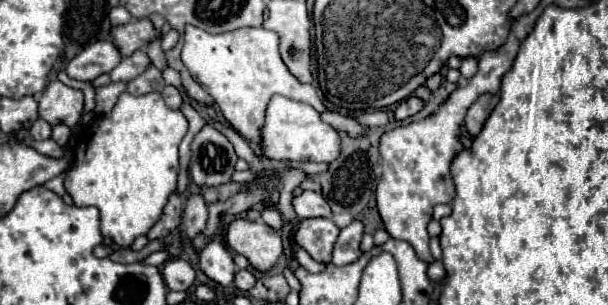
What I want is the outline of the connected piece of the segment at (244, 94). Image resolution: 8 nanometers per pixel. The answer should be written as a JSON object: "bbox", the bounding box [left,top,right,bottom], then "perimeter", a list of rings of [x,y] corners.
{"bbox":[182,26,328,146],"perimeter":[[[186,26],[182,62],[188,68],[190,76],[206,88],[206,92],[220,106],[224,118],[230,126],[248,142],[260,146],[260,132],[264,124],[264,114],[270,98],[282,94],[286,98],[306,102],[318,112],[328,108],[318,98],[314,86],[300,84],[284,66],[278,54],[278,34],[266,28],[238,28],[224,34],[208,34],[196,26]]]}

